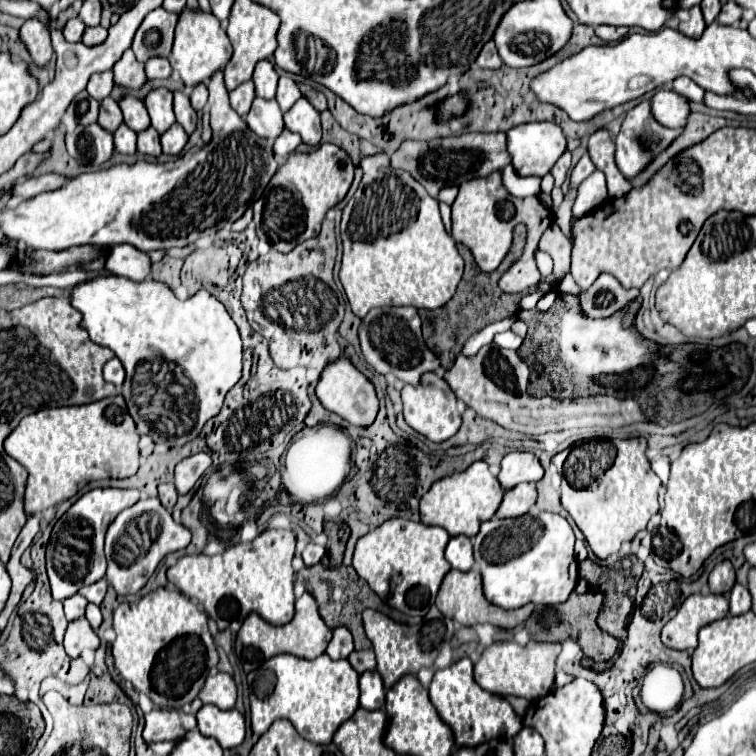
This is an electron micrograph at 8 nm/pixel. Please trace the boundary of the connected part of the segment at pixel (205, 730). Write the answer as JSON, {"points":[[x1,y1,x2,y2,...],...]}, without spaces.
{"points":[[202,706,196,714,198,730,204,736,216,738,222,748,234,748,240,746,244,740,246,724,244,716,238,710,220,710,216,706]]}

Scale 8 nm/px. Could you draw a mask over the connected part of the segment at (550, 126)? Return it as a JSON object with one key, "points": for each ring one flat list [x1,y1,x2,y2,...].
{"points":[[530,122,508,130,508,152,520,176,544,176,566,152,566,136,554,122]]}

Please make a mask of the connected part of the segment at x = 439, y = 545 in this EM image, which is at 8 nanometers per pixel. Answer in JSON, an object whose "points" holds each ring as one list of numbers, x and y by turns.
{"points":[[402,518,386,520,356,542,352,568,388,606,408,616,424,616,434,604,444,576,450,572,450,564,444,558,448,540,448,532,438,526]]}

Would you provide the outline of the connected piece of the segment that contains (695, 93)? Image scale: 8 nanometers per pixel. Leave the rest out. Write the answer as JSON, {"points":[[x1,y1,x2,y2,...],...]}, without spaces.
{"points":[[686,76,676,78,676,80,672,82,672,88,674,88,674,92,678,92,678,94,682,94,682,96,686,96,688,100,694,100,694,102,702,102,702,98,704,98,704,90,702,90,700,86,696,86,696,82,692,82,692,80,686,78]]}

